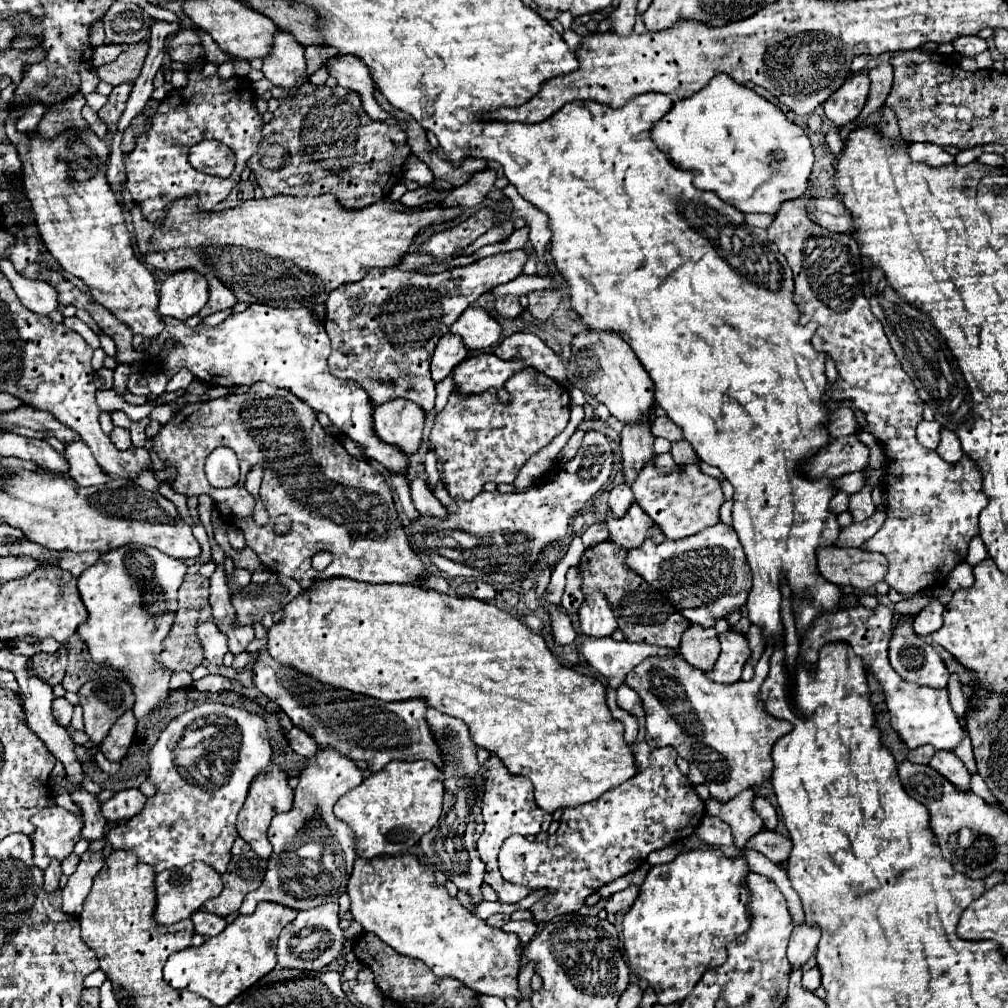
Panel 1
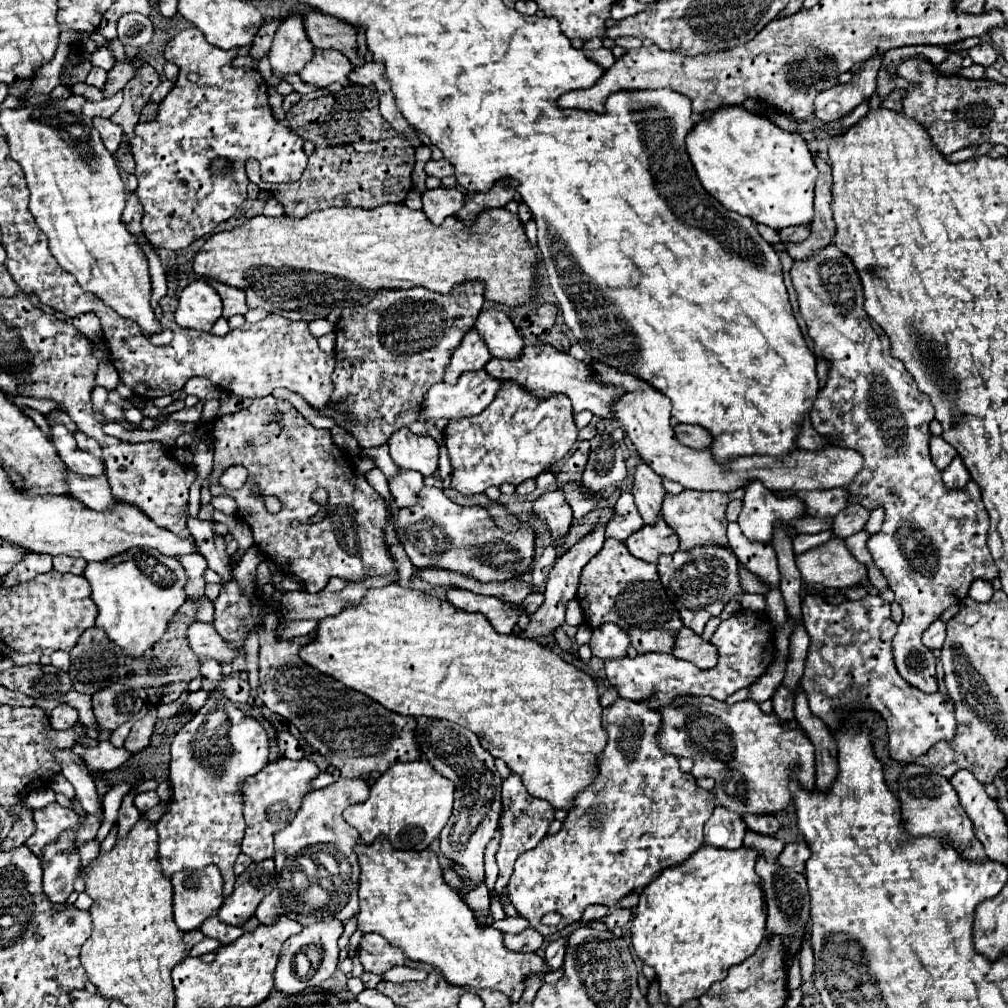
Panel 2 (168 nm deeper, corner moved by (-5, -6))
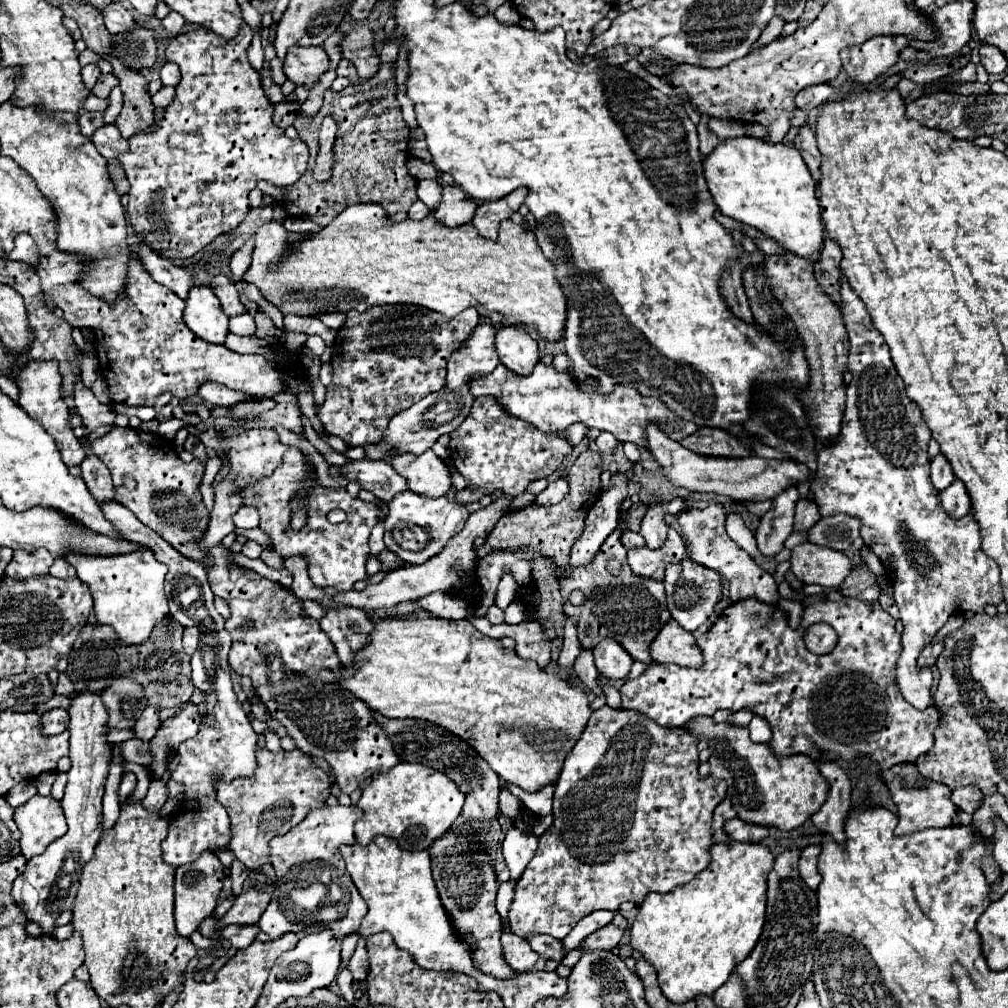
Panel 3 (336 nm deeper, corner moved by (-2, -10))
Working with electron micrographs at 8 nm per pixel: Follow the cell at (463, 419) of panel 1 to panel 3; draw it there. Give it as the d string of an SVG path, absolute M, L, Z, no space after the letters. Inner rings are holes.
M478 397L470 409L470 415L458 429L454 429L454 433L450 433L450 437L452 437L448 445L450 459L458 473L468 481L468 487L456 491L454 495L454 499L462 505L480 501L484 495L490 495L496 489L502 489L508 497L520 495L532 481L550 477L562 465L562 459L574 451L574 445L568 441L568 437L564 437L562 433L544 433L538 427L530 425L528 421L510 415L494 397Z

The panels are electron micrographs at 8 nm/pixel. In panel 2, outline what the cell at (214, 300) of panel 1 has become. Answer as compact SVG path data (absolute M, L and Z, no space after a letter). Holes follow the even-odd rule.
M213 281L211 287L221 295L223 299L223 317L229 319L237 313L245 315L247 313L247 305L245 305L245 291L243 289L237 289L237 287L231 287L231 285L223 285L221 281Z

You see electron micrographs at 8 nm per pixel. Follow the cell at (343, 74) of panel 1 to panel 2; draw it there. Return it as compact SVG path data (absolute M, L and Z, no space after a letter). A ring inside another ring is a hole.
M315 49L311 61L307 61L299 77L303 83L311 83L315 87L327 87L331 83L349 85L347 75L351 69L353 65L343 53L337 53L333 49Z

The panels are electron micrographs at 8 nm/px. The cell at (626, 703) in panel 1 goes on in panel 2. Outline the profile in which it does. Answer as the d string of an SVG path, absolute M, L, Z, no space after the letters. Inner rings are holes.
M617 699L603 709L603 729L607 731L607 745L601 755L597 755L599 773L595 781L577 793L559 833L547 835L541 839L541 845L521 853L509 879L509 899L517 913L545 937L577 923L589 905L615 907L625 895L643 889L665 869L683 865L683 861L703 845L703 825L715 807L713 791L697 787L695 777L679 769L679 759L673 755L667 757L659 749L655 737L661 729L661 715L655 709ZM547 913L559 913L563 917L561 923L555 927L541 925L541 917Z

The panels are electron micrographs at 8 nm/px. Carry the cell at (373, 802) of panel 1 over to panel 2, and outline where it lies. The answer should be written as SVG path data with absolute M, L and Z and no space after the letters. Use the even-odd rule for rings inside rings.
M419 759L413 763L395 763L371 785L369 799L347 807L343 817L359 831L367 845L373 843L375 837L383 835L395 849L425 851L439 837L451 817L453 793L453 781L437 773L429 761Z

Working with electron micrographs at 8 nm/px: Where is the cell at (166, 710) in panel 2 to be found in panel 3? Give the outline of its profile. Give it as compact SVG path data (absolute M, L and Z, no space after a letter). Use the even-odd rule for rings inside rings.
M34 795L16 809L14 821L20 829L20 853L30 859L40 855L54 839L66 833L66 817L56 799Z

